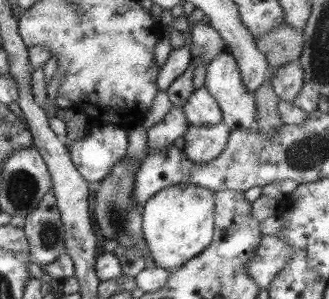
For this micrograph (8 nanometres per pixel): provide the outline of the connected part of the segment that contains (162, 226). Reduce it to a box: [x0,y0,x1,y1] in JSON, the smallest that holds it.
[141,182,214,271]

